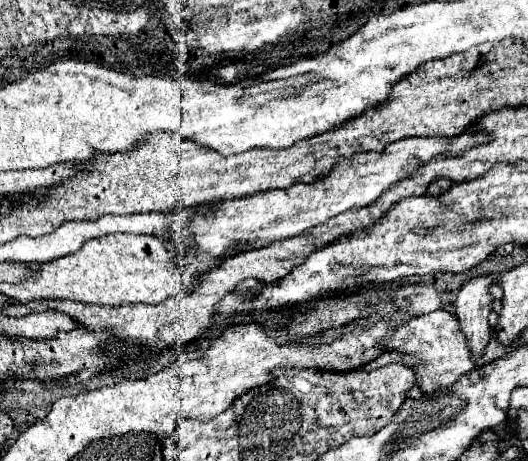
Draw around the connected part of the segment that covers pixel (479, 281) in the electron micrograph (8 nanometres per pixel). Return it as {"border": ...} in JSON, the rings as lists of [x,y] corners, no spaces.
{"border":[[[489,275],[477,277],[465,283],[457,295],[455,315],[467,339],[471,359],[479,359],[487,343],[491,341],[491,325],[487,321],[487,315],[491,313],[491,295],[489,295],[491,283],[493,279]]]}

